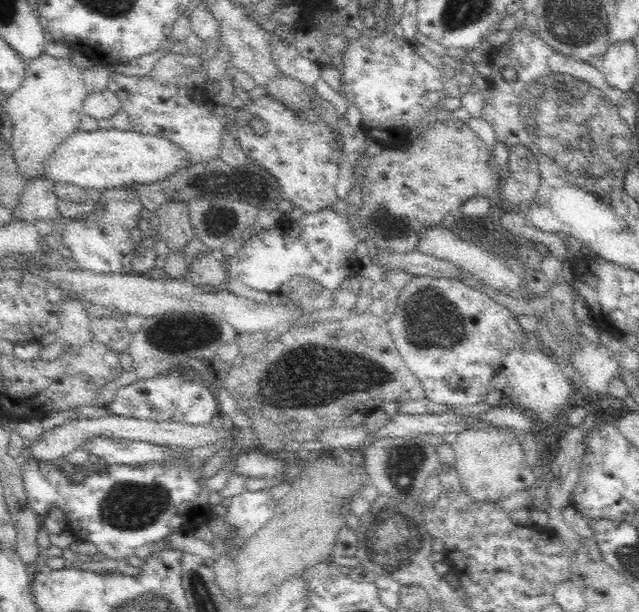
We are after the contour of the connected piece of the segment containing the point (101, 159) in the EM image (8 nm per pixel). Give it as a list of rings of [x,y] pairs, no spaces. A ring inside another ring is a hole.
[[[115,128],[110,130],[97,129],[92,132],[78,130],[70,138],[67,138],[61,146],[57,146],[53,156],[45,164],[43,179],[48,179],[53,184],[61,182],[101,192],[104,189],[128,187],[134,182],[142,185],[161,185],[166,178],[189,166],[191,163],[189,163],[185,151],[161,136],[145,135],[134,131],[124,132],[123,130],[115,130]]]

